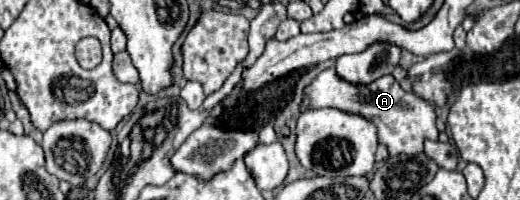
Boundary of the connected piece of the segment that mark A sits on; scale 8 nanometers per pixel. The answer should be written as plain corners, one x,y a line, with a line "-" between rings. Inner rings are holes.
328,67
310,85
306,85
304,99
298,109
300,113
304,113
310,109
330,107
330,109
340,109
346,113
362,115
364,119
372,121
378,127
378,143
388,149
390,157
396,157
396,155
416,155
422,151
426,139
430,141
438,139
438,129
434,125
434,111
420,109
420,107
430,107
430,105
426,103
414,105
414,101
418,101
418,97
410,91
404,91
392,75
384,75
368,85
356,85
356,83
348,83
342,77
338,77
334,67
-
418,119
422,121
422,131
416,137
414,125
418,123

